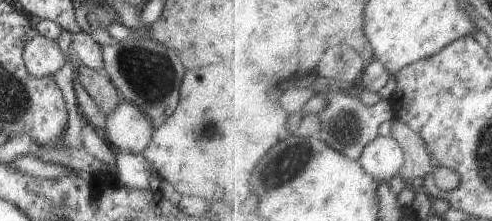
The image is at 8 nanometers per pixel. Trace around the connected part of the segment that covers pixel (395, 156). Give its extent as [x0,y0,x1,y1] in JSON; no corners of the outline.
[361,136,406,183]

